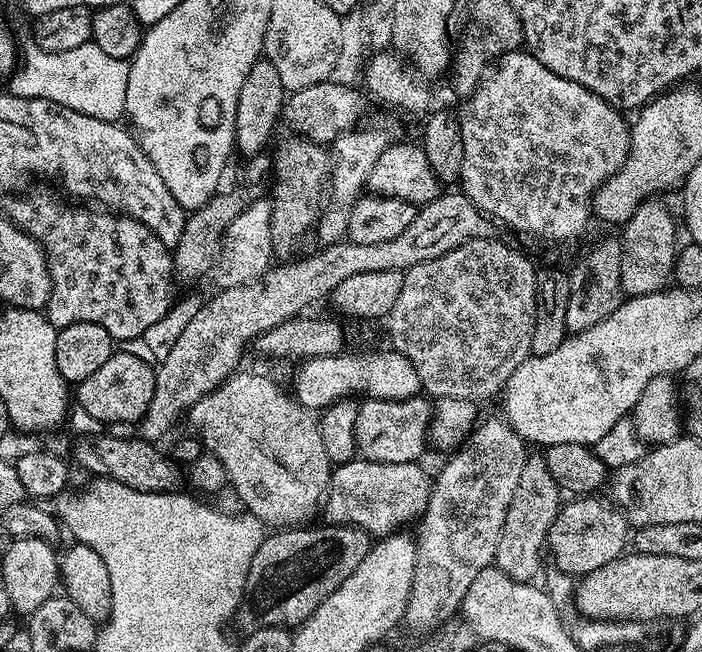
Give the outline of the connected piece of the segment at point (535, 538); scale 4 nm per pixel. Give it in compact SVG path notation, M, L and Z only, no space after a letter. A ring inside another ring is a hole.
M529 455L518 477L518 490L510 498L510 510L506 510L506 522L502 522L502 538L498 538L498 554L495 567L502 569L512 580L523 584L535 581L540 572L540 551L545 551L548 531L558 518L562 503L562 489L559 482L550 474L543 455Z

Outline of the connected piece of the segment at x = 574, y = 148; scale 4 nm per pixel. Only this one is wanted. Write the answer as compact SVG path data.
M527 50L507 52L505 56L495 61L494 67L481 79L474 94L467 97L461 104L464 105L461 106L460 112L458 111L458 119L462 130L464 157L458 184L464 195L470 198L472 205L479 208L485 217L493 218L494 216L520 232L529 232L530 235L541 236L544 240L572 240L575 236L582 235L584 227L588 224L588 216L590 220L591 196L626 162L628 147L632 141L629 121L624 121L620 117L623 115L617 109L602 98L598 98L598 94L586 90L586 86L578 86L578 82L570 82L546 70L546 66L542 66L542 62L538 62L538 58L534 58Z

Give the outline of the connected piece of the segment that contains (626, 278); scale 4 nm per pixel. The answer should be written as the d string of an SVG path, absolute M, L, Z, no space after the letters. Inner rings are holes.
M649 198L643 200L634 210L632 217L622 226L624 236L619 237L620 242L620 290L625 297L645 296L651 292L663 292L673 283L676 270L676 224L672 216L659 204L659 199Z

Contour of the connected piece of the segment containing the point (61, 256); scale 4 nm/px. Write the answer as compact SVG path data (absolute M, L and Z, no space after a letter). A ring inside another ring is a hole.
M30 191L13 195L9 199L12 201L8 204L6 215L44 248L52 279L50 298L46 305L50 323L59 330L74 322L98 322L98 326L106 326L113 341L139 341L154 322L171 310L174 303L174 273L170 249L145 224L132 216L109 214L104 210L91 212L88 206L76 206L80 208L72 209L67 204L67 199L59 200L52 192Z

